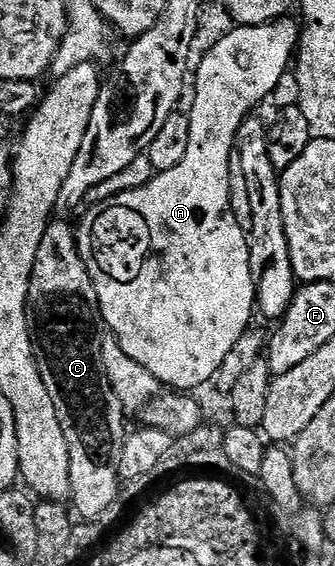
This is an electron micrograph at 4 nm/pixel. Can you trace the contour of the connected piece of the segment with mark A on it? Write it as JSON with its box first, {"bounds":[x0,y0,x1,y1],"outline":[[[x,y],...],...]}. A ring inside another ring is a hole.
{"bounds":[76,18,300,394],"outline":[[[290,18],[281,20],[269,20],[266,24],[244,24],[235,26],[226,38],[221,39],[216,46],[204,54],[204,60],[200,68],[192,76],[192,88],[194,84],[194,105],[188,108],[190,125],[192,126],[192,142],[188,142],[188,154],[180,161],[180,166],[172,166],[172,170],[164,170],[157,173],[147,184],[136,190],[128,190],[124,194],[116,194],[99,204],[89,205],[82,216],[82,221],[77,221],[76,235],[78,237],[78,249],[88,266],[88,274],[92,274],[92,282],[96,286],[96,294],[100,302],[102,312],[102,323],[118,339],[118,345],[132,358],[132,362],[140,362],[144,370],[153,374],[159,385],[168,387],[170,390],[177,390],[186,394],[190,388],[198,388],[201,384],[213,381],[218,375],[220,366],[224,362],[228,350],[236,346],[236,338],[244,334],[247,328],[251,327],[253,316],[256,316],[256,297],[254,294],[254,279],[252,278],[252,266],[250,265],[250,251],[248,250],[247,229],[236,222],[236,218],[230,209],[230,179],[228,178],[228,166],[230,156],[234,153],[236,134],[240,126],[255,111],[254,108],[261,100],[269,101],[281,77],[291,67],[296,56],[300,28],[290,21]]]}

